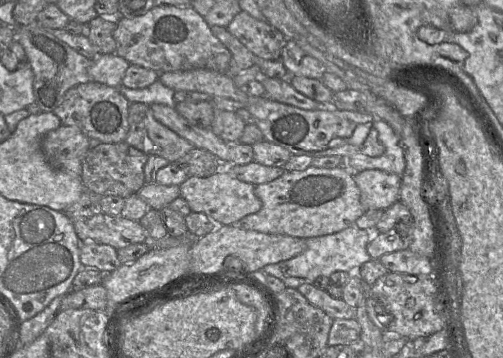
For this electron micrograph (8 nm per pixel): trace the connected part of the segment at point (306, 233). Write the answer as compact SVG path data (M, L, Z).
M311 165L303 171L285 171L273 181L254 185L254 191L262 201L262 207L258 212L247 215L233 224L238 228L307 239L332 234L352 226L364 213L360 190L354 177L342 165L335 168L319 168Z

